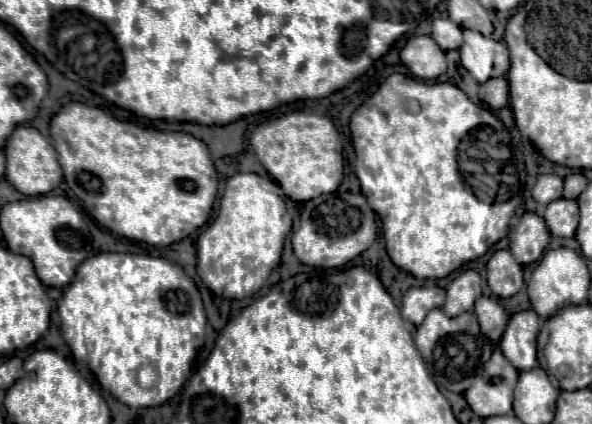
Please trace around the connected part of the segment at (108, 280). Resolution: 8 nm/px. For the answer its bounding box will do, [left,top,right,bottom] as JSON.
[58,253,207,407]

